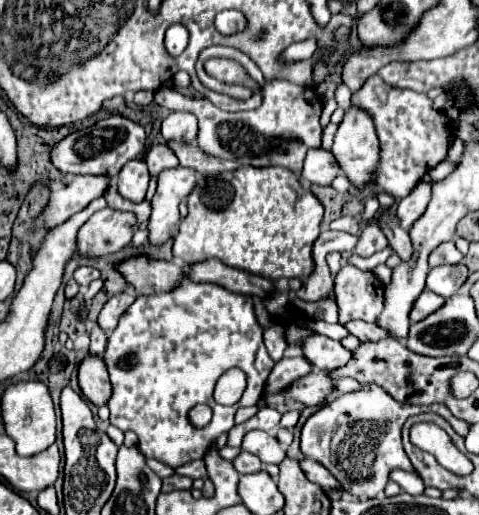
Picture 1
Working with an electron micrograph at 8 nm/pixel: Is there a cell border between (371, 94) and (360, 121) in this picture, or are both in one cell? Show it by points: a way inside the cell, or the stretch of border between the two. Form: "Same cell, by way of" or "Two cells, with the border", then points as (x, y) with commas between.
Two cells, with the border (352, 105), (369, 112), (376, 127), (380, 153), (375, 181)

